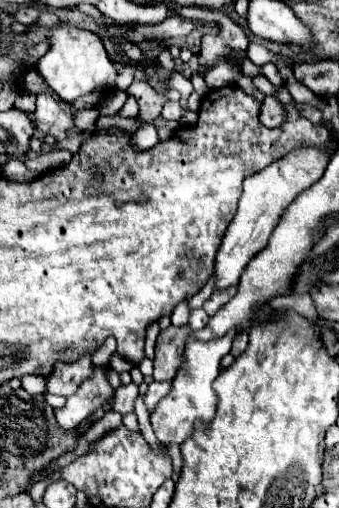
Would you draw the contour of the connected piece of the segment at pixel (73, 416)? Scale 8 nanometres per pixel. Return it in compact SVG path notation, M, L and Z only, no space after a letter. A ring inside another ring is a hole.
M94 366L94 374L86 378L86 382L82 382L82 386L78 386L78 390L72 396L68 396L66 406L54 410L60 428L76 428L96 408L102 408L102 404L108 402L112 394L114 388L106 378L106 366Z

